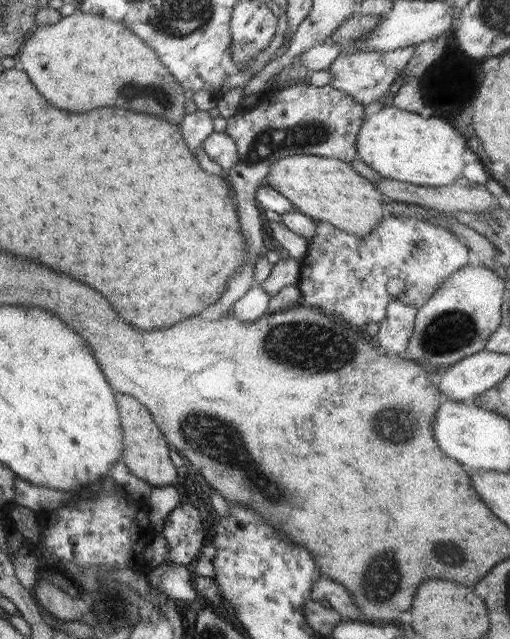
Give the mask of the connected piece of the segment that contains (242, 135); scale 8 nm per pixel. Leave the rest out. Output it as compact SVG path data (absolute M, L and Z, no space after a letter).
M307 80L286 83L281 89L267 90L261 94L254 109L236 112L227 119L225 132L234 140L238 148L237 164L228 173L228 183L234 191L234 201L238 209L240 227L244 233L244 241L248 245L248 253L244 265L236 271L236 275L226 283L226 291L214 303L220 315L229 315L234 304L252 289L254 279L253 264L268 249L267 238L262 230L264 209L257 203L256 190L265 184L270 166L280 158L292 155L316 155L339 159L350 163L358 158L356 138L364 117L365 105L357 102L352 96L324 85L314 87Z

